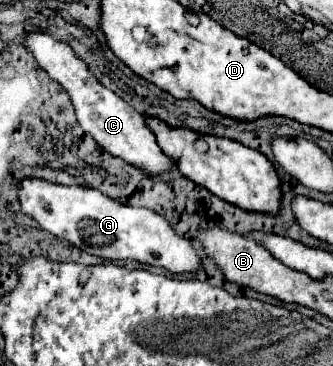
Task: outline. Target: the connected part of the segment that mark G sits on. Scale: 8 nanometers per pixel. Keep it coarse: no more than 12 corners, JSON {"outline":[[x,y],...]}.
{"outline":[[24,180],[22,212],[106,260],[198,272],[158,212]]}

